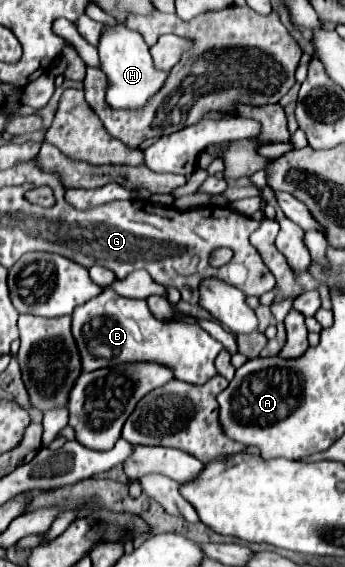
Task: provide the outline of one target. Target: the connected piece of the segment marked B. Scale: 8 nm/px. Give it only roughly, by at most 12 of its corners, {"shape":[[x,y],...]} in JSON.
{"shape":[[107,288],[75,308],[81,372],[157,362],[205,384],[223,344]]}

